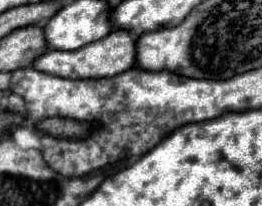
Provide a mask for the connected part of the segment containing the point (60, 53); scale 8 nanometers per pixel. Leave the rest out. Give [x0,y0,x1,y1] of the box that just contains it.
[33,30,135,78]

